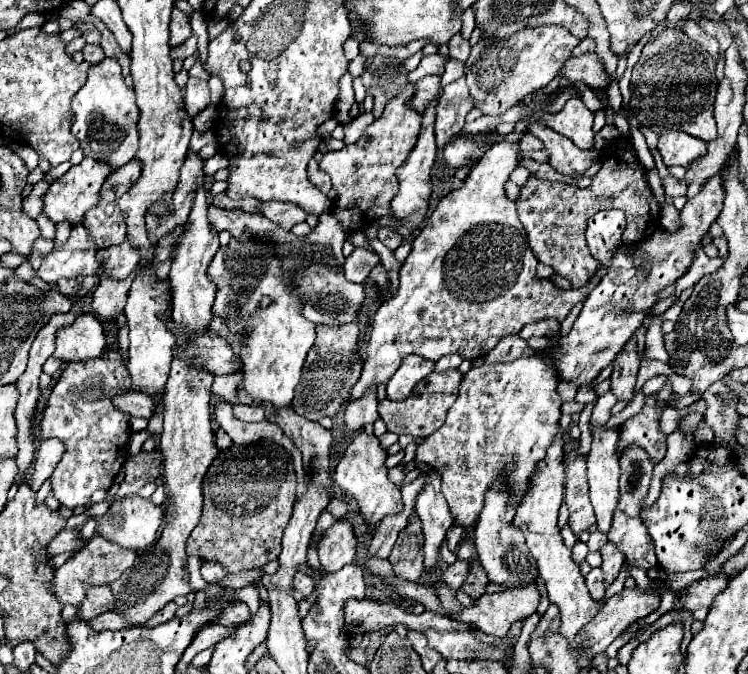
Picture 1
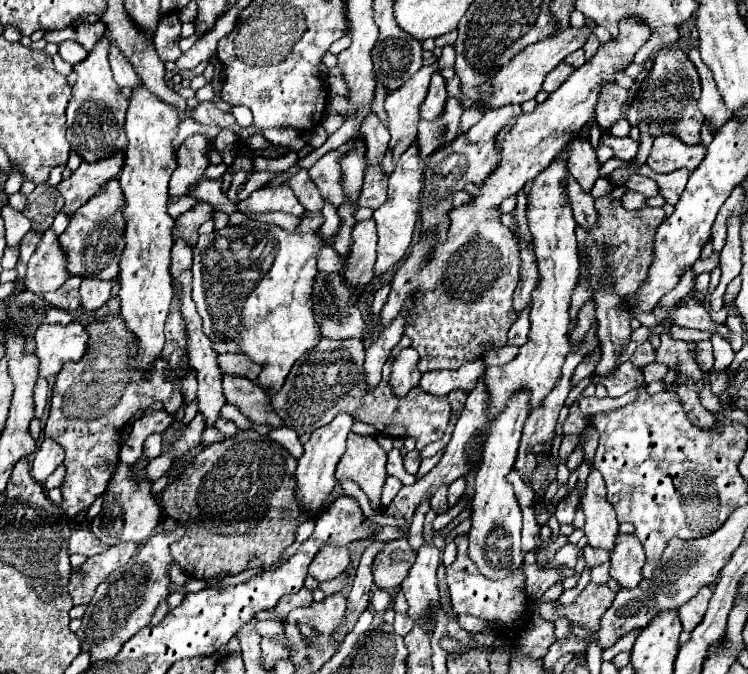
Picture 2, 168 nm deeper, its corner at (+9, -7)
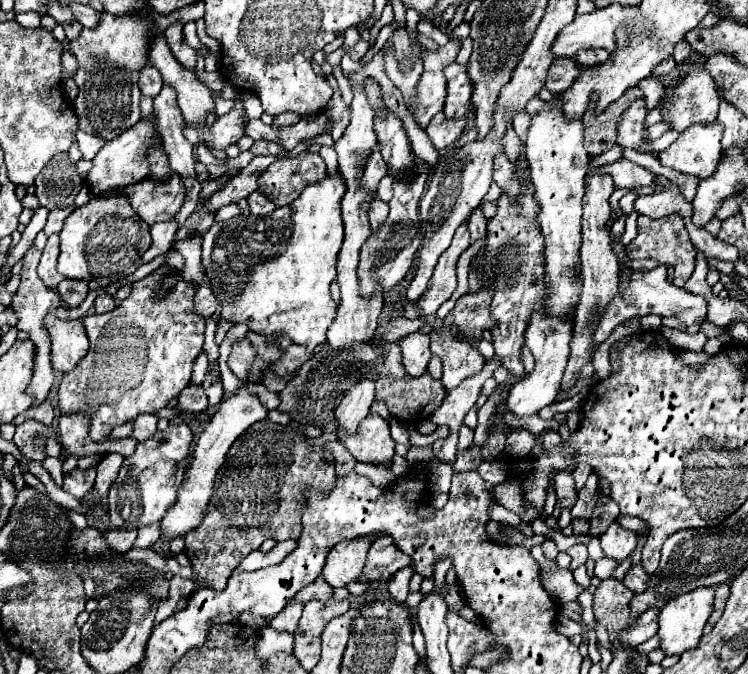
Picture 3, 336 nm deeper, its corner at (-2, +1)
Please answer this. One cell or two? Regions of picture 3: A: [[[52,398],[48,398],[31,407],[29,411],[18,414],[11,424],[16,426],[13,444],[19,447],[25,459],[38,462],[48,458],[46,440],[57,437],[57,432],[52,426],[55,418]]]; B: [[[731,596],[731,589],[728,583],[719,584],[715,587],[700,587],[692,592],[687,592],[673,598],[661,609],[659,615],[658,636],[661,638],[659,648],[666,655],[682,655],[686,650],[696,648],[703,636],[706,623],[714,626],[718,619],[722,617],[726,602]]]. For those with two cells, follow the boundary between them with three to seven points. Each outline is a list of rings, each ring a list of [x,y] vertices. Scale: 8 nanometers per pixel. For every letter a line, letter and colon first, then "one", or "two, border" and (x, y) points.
A: two, border (51, 425), (36, 419), (26, 419), (16, 426)
B: two, border (715, 587), (713, 610), (707, 622)

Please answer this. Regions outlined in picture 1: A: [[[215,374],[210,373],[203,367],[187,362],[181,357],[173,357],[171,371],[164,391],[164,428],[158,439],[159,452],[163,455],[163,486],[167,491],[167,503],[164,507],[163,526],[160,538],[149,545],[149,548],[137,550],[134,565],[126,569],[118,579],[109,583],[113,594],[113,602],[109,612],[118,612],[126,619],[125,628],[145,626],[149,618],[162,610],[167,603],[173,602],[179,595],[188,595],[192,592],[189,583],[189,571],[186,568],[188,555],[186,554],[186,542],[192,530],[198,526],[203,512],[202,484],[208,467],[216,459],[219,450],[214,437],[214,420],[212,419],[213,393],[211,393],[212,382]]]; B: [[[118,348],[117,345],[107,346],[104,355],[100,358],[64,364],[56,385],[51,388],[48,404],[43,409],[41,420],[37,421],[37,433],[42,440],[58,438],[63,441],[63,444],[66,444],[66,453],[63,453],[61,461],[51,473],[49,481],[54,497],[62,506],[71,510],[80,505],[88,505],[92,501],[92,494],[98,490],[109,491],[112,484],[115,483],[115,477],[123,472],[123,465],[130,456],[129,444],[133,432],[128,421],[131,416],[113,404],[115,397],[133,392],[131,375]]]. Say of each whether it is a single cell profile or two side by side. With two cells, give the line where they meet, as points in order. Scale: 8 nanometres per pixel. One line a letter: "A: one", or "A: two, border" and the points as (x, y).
A: one
B: one

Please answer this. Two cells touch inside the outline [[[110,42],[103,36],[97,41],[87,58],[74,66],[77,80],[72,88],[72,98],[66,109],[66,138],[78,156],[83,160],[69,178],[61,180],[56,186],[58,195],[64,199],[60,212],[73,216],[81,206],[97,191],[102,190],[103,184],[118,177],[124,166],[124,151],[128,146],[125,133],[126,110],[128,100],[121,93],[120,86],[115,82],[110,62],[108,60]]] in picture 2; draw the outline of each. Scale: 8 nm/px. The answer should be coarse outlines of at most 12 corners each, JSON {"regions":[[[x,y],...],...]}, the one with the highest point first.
{"regions":[[[103,36],[73,67],[66,138],[89,163],[123,154],[128,100]],[[123,154],[83,161],[56,186],[70,217],[105,182],[118,177]]]}

